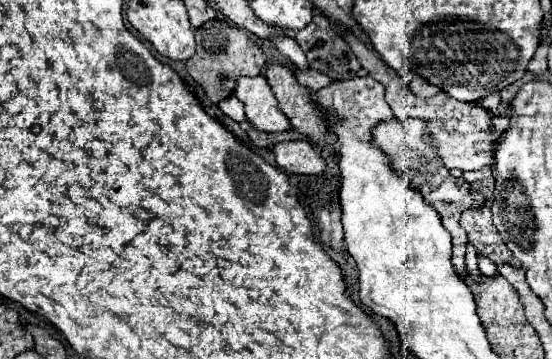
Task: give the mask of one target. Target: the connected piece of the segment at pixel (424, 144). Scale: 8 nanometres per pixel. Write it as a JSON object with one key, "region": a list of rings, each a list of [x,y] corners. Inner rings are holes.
{"region":[[[390,119],[390,121],[380,121],[374,131],[372,131],[372,143],[378,145],[378,149],[382,149],[388,159],[392,159],[392,167],[396,171],[400,171],[402,175],[406,175],[410,179],[410,183],[414,185],[414,189],[418,189],[424,197],[424,201],[434,207],[442,219],[442,225],[446,227],[446,231],[452,235],[452,263],[456,267],[458,275],[466,273],[466,231],[460,227],[458,219],[462,215],[462,211],[470,209],[470,207],[480,207],[486,197],[478,195],[472,191],[470,183],[466,183],[462,177],[454,179],[450,175],[450,171],[444,167],[442,159],[438,159],[434,145],[430,143],[430,133],[426,131],[426,121],[424,119],[406,119],[406,123],[398,123],[398,119]]]}

